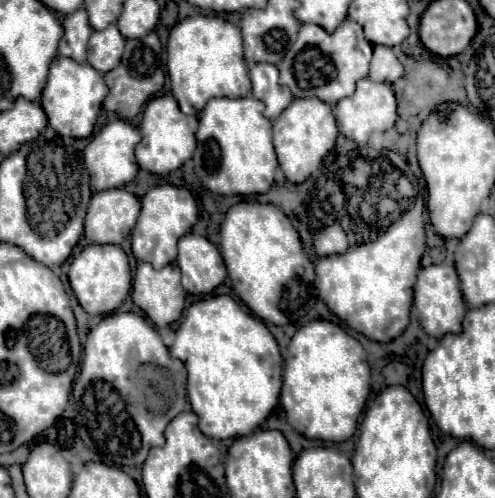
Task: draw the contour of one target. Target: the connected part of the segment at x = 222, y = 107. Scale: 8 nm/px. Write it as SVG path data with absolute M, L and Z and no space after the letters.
M252 96L212 98L200 112L194 170L210 192L220 196L246 196L270 190L278 162L272 146L272 122L262 112L264 104Z

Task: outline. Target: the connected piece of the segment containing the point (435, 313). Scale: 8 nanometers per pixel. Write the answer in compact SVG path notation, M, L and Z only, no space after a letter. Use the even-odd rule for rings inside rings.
M434 264L434 266L422 268L418 272L418 280L414 286L414 306L420 314L420 326L428 336L442 338L448 332L458 334L462 330L462 318L464 318L466 306L464 306L464 298L460 292L460 282L454 266Z

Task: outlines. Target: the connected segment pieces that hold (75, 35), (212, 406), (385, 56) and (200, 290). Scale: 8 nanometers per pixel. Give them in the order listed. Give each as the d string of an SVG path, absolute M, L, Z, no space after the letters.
M80 8L80 10L68 14L62 20L62 26L64 26L64 36L60 40L58 54L68 56L68 58L84 64L86 62L86 44L92 34L86 10Z
M206 296L190 304L176 332L170 354L184 362L188 370L188 400L198 416L198 426L204 436L214 440L238 438L252 434L274 410L282 386L282 356L278 342L262 320L242 310L230 296Z
M374 46L374 56L370 62L370 76L374 82L396 82L404 74L404 66L394 56L388 46Z
M184 234L178 242L178 266L186 292L206 296L226 278L226 266L218 248L198 234Z

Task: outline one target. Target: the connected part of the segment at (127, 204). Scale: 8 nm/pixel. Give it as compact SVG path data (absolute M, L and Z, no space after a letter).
M124 188L94 194L84 220L84 236L90 244L122 244L132 232L138 214L138 198Z

